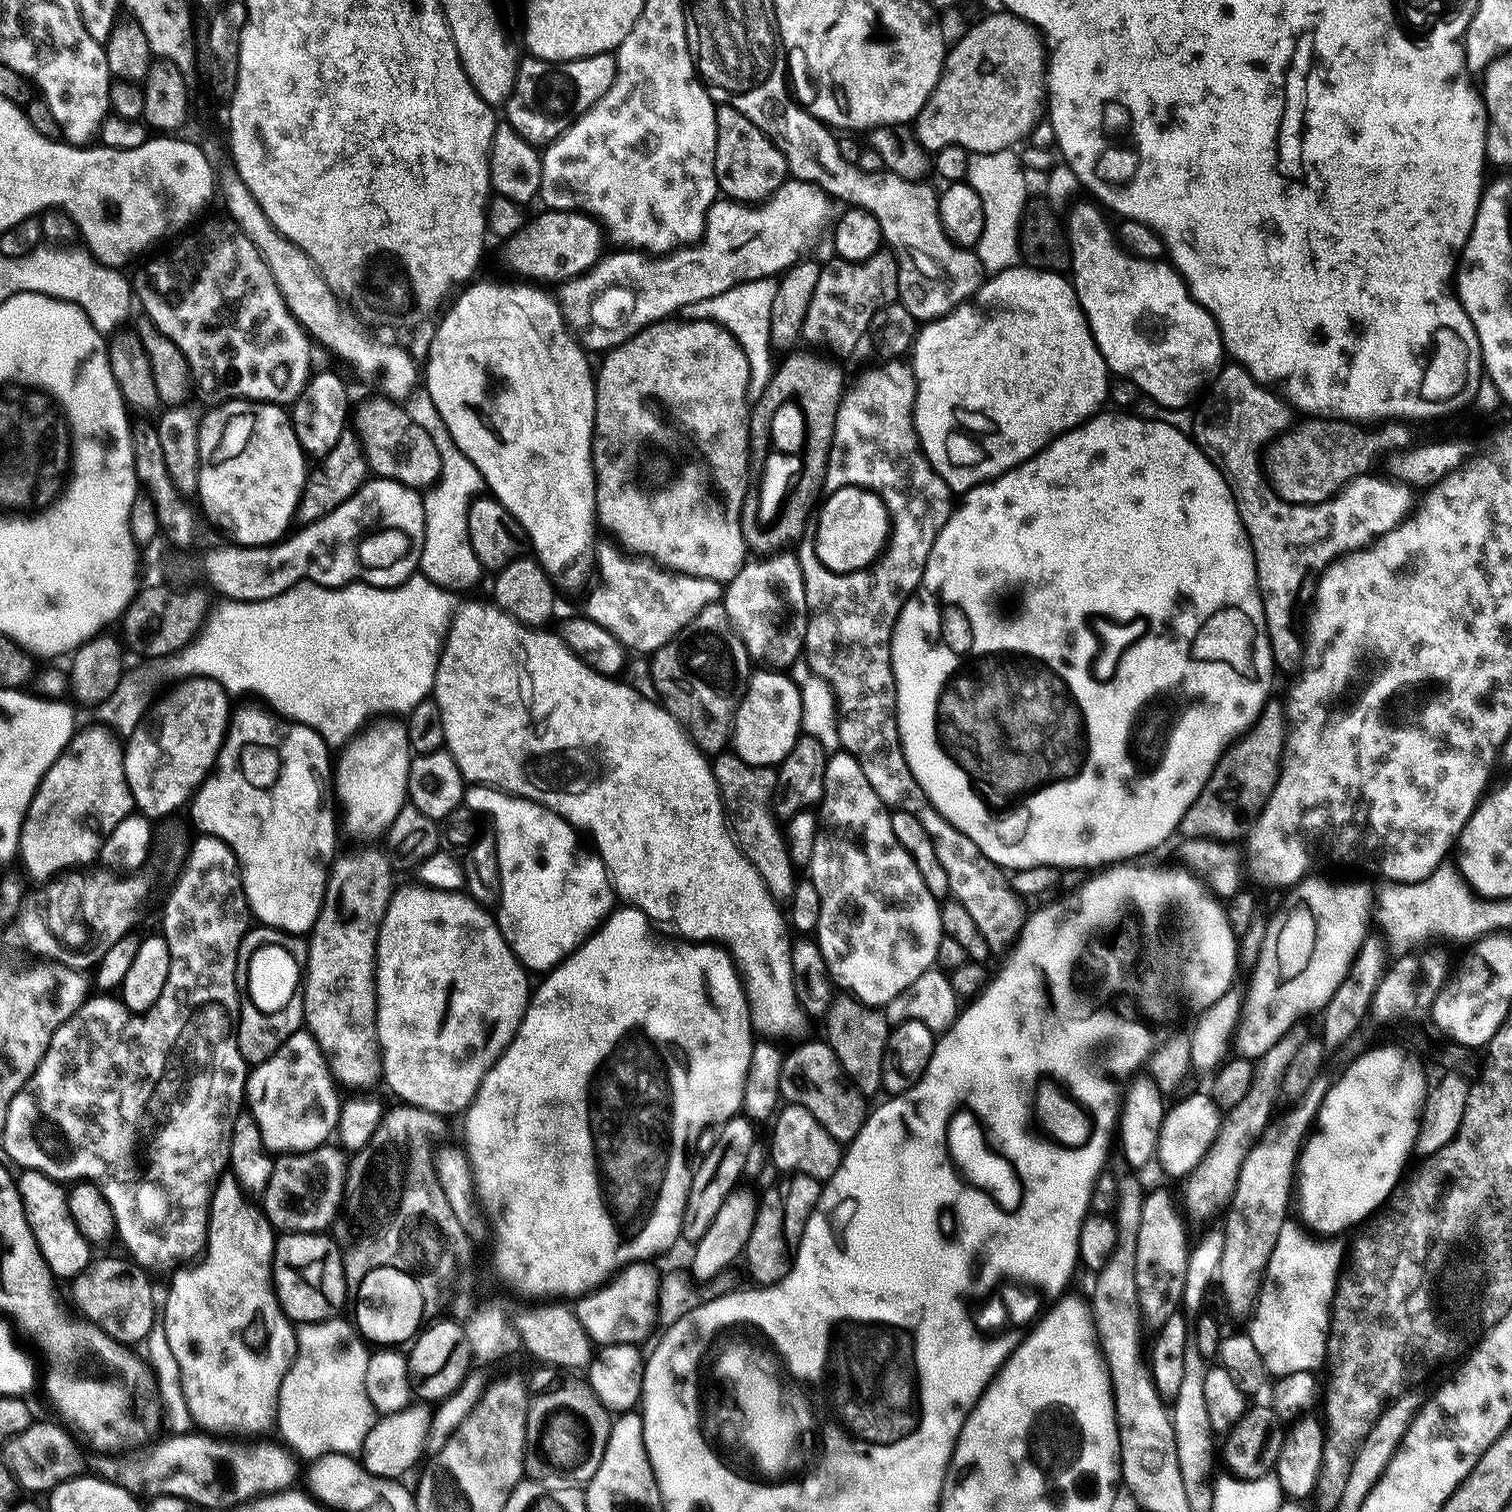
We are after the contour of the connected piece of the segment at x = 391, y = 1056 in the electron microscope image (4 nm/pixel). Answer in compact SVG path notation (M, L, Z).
M414 882L414 884L408 884L405 888L397 887L392 893L390 902L386 906L386 914L382 918L380 923L380 933L376 939L376 1037L380 1043L380 1063L382 1065L382 1080L383 1083L388 1083L388 1088L397 1097L397 1101L405 1104L411 1104L414 1108L421 1108L424 1112L429 1114L435 1114L437 1112L440 1116L448 1116L451 1112L457 1112L457 1114L463 1113L467 1109L468 1105L472 1103L472 1099L476 1096L476 1092L480 1089L480 1083L484 1080L484 1076L491 1070L492 1065L503 1056L504 1051L508 1048L510 1043L516 1036L518 1026L522 1022L524 1012L528 1009L530 1003L530 984L528 988L528 976L529 973L526 971L523 964L512 952L512 947L507 944L504 940L504 936L500 932L500 925L497 917L492 916L487 907L481 906L477 901L473 900L471 896L465 894L463 891L448 891L446 889L436 889L427 887L420 882Z

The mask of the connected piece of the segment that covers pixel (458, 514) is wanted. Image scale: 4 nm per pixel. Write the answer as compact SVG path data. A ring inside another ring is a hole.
M427 390L409 392L406 407L410 419L418 422L418 426L422 426L426 434L430 434L430 442L434 442L440 455L440 476L437 477L436 483L431 485L424 502L424 545L419 571L438 587L460 594L463 593L463 588L474 587L482 575L480 563L474 554L474 546L470 546L468 511L477 497L485 491L486 485L474 462L470 462L470 458L466 458L462 450L458 450L454 438L450 438Z

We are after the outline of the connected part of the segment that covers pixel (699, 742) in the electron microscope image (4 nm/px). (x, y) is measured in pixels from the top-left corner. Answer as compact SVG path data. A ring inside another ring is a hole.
M723 603L702 610L673 640L651 653L650 660L652 684L662 707L682 725L701 752L723 753L729 747L732 720L750 675L748 651L732 629Z

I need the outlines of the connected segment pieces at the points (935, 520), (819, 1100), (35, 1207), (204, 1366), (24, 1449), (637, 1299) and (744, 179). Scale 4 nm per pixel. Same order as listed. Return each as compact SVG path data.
M892 358L881 368L868 368L856 381L851 381L845 391L838 422L834 430L834 446L830 450L828 473L824 483L825 493L838 491L842 487L858 487L871 489L874 495L880 496L888 512L890 531L882 555L867 570L856 572L832 572L821 567L815 558L800 560L800 568L804 571L804 590L808 603L808 629L804 639L803 655L817 678L824 681L830 689L835 711L838 713L838 738L840 748L849 752L862 766L862 774L866 774L866 782L874 786L874 794L882 798L889 810L914 814L926 834L934 842L934 850L938 850L938 859L946 870L946 878L950 878L948 891L951 899L957 900L974 918L978 930L982 930L982 938L986 938L989 949L996 950L999 944L1011 945L1025 930L1025 901L1012 888L1009 877L1000 865L990 862L959 832L926 798L922 786L910 774L910 766L904 757L900 745L900 735L896 725L896 683L892 673L892 631L896 625L898 614L904 601L915 593L920 586L920 579L928 561L930 550L934 546L937 534L948 521L954 507L954 493L946 486L946 482L930 466L926 454L920 448L920 439L916 433L916 424L912 420L912 411L916 405L916 376L911 367L899 359Z
M823 1039L812 1040L809 1044L800 1044L792 1053L787 1053L782 1062L780 1075L780 1091L796 1092L801 1088L804 1093L798 1096L799 1103L804 1105L834 1139L850 1142L862 1130L870 1111L864 1093L856 1089L855 1084L844 1075L842 1066L834 1054L834 1050Z
M24 1170L19 1175L16 1180L16 1189L22 1198L30 1234L34 1234L34 1242L46 1266L52 1273L59 1274L61 1277L64 1275L65 1278L71 1278L78 1275L81 1270L88 1267L94 1253L88 1240L82 1238L78 1226L74 1226L74 1218L70 1218L68 1192L65 1185L59 1180L50 1179L41 1172Z
M225 1174L216 1181L216 1186L212 1190L212 1201L208 1207L208 1243L202 1253L202 1259L195 1266L183 1267L171 1275L173 1276L172 1289L168 1292L168 1301L165 1304L163 1301L162 1304L162 1324L164 1320L164 1340L168 1343L168 1352L172 1355L177 1370L180 1371L180 1392L184 1395L184 1404L188 1407L193 1422L200 1427L197 1429L208 1434L230 1434L226 1432L233 1432L236 1438L256 1438L259 1437L256 1436L259 1432L268 1432L271 1428L273 1431L274 1425L277 1423L276 1403L280 1397L282 1382L296 1356L297 1329L294 1327L293 1321L289 1320L287 1314L280 1308L272 1286L272 1255L276 1249L277 1233L263 1211L257 1205L255 1208L254 1205L247 1204L244 1199L246 1199L246 1193L240 1187L240 1183L236 1181L235 1176Z
M33 1422L29 1428L22 1430L22 1434L3 1445L2 1452L8 1455L6 1462L23 1491L25 1488L28 1492L48 1494L62 1482L73 1480L85 1471L84 1456L79 1446L72 1441L73 1433L67 1427L56 1424Z
M648 1262L629 1264L621 1268L611 1281L603 1286L579 1297L575 1301L574 1311L584 1327L584 1333L588 1335L593 1345L605 1344L634 1344L639 1345L652 1332L652 1327L657 1327L657 1300L659 1298L659 1286L661 1277L652 1269L653 1265Z
M716 104L716 153L714 154L717 189L727 199L737 202L759 202L789 179L786 158L774 142L746 114L738 114L734 106Z

